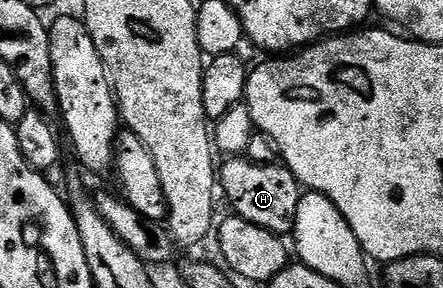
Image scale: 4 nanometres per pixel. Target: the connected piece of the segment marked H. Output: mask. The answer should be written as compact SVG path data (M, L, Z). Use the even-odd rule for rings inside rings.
M232 156L219 167L218 186L228 197L235 213L254 226L277 236L291 235L296 225L296 213L300 207L302 187L292 171L283 164L264 166L260 162L249 162L247 157Z

